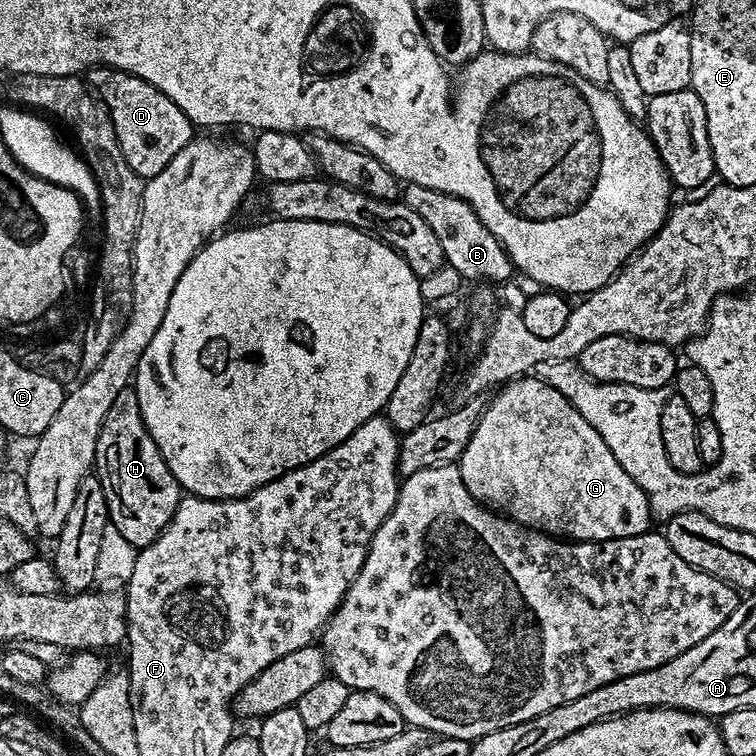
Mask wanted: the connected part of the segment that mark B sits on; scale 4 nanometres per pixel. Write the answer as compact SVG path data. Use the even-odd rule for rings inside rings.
M405 183L402 188L402 202L406 206L410 206L410 210L414 210L418 214L418 218L422 218L422 222L426 222L426 226L430 226L430 230L434 230L434 234L438 234L438 242L442 242L447 267L449 269L452 267L462 279L480 280L476 282L497 286L496 284L514 276L512 260L506 254L502 242L498 242L498 238L494 238L494 234L490 234L490 230L486 230L486 226L482 226L476 211L462 198L451 196L442 190L430 190L430 186Z

